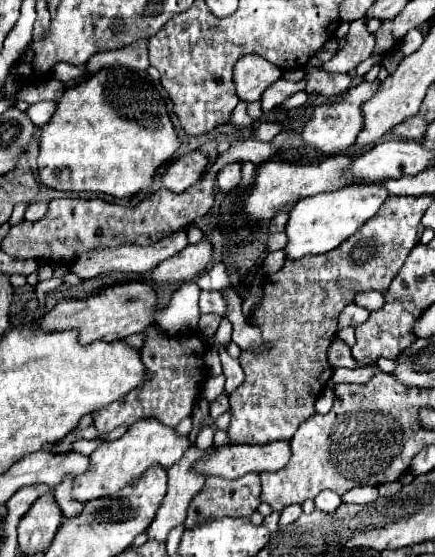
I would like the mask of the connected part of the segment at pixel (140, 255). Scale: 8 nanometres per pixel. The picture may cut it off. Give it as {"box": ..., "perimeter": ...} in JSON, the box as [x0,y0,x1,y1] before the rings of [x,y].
{"box":[73,229,187,279],"perimeter":[[[187,229],[177,231],[175,235],[169,235],[169,239],[161,239],[155,245],[149,247],[141,247],[141,245],[119,245],[119,247],[107,247],[107,249],[93,249],[93,251],[85,251],[79,255],[79,259],[73,265],[73,273],[77,273],[83,279],[91,279],[103,273],[145,273],[151,267],[155,267],[157,263],[165,261],[167,257],[177,255],[179,251],[183,251],[187,247]]]}

